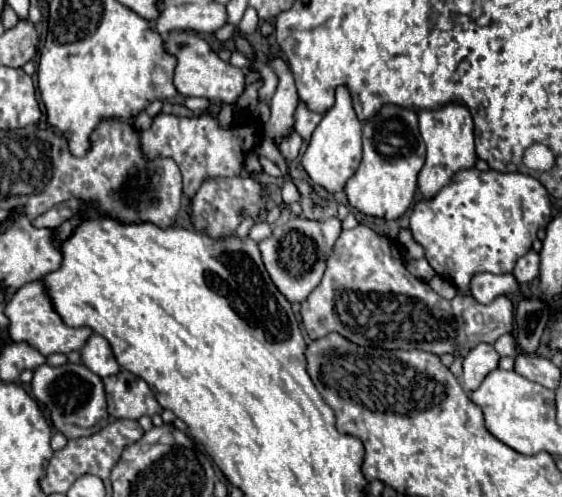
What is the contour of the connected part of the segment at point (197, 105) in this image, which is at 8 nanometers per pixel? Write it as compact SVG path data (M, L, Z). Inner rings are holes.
M187 97L184 105L195 113L201 113L209 107L210 101L205 98Z

